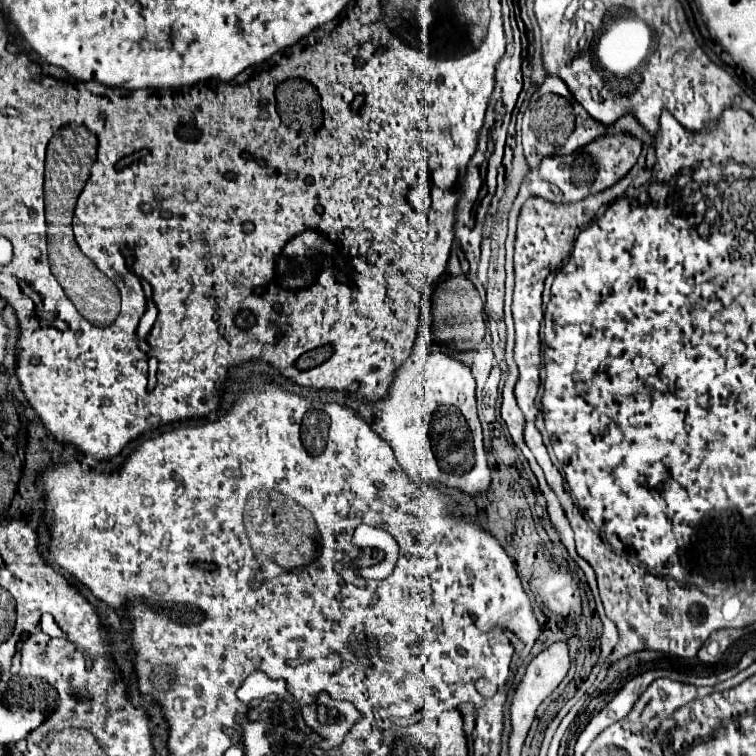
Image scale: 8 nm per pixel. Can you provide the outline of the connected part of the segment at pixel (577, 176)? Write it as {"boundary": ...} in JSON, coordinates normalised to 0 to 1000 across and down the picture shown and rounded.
{"boundary":[[[798,180],[795,185],[776,190],[774,196],[769,196],[761,206],[724,206],[716,220],[705,228],[700,228],[689,243],[689,251],[681,262],[681,270],[673,280],[673,307],[671,307],[671,389],[668,389],[668,402],[671,410],[676,405],[676,389],[680,385],[680,325],[681,325],[681,307],[684,307],[684,288],[687,280],[692,275],[692,270],[700,262],[718,262],[726,265],[731,270],[758,270],[758,267],[769,267],[771,262],[798,254],[808,246],[813,246],[843,214],[848,204],[848,188],[837,180]]]}

